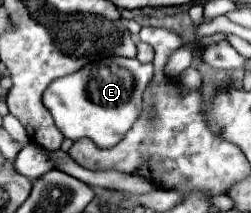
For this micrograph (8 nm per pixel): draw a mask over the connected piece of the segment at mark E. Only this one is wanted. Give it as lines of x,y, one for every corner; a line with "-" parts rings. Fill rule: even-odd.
112,57
112,61
88,63
76,73
52,81
42,95
42,103
54,117
56,127
64,133
64,137
72,141
88,137
98,147
114,147
118,141
124,139
126,131
134,125
136,117
140,115
142,91
150,79
152,79
152,63
140,63
138,59
128,59
128,57

